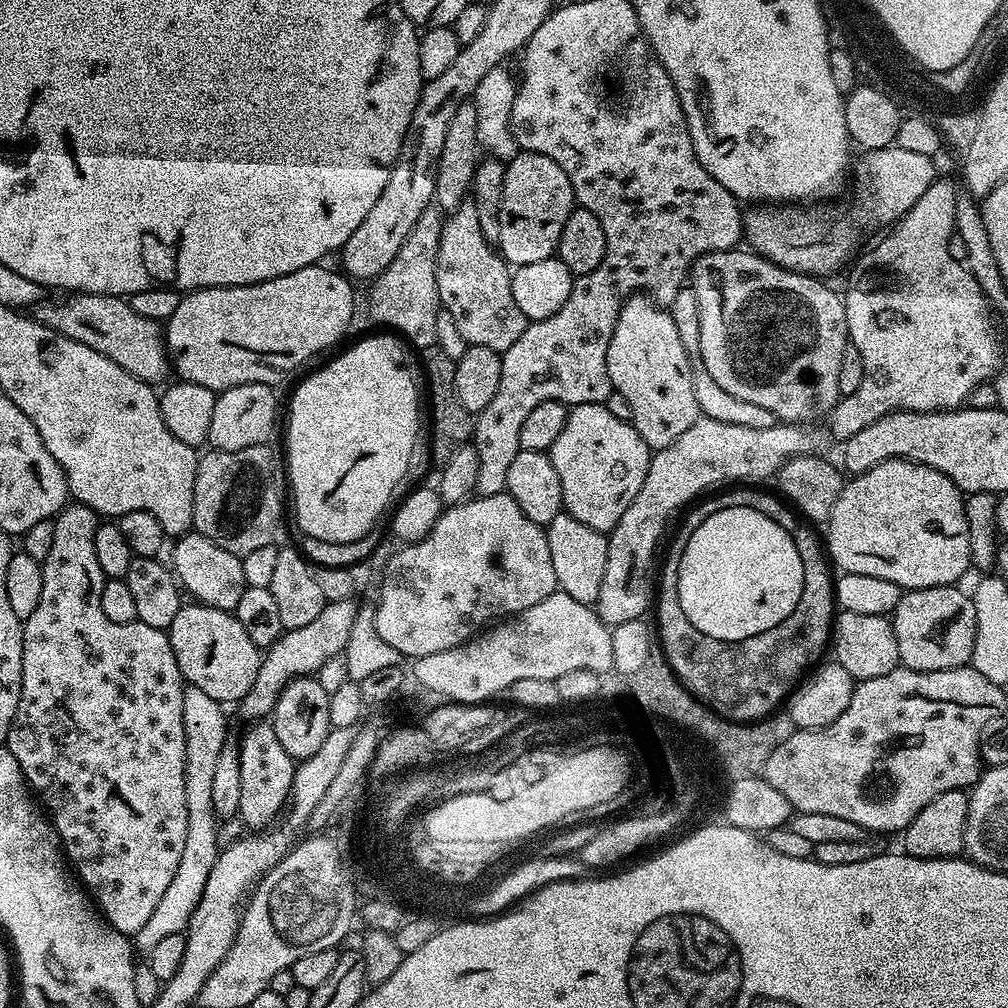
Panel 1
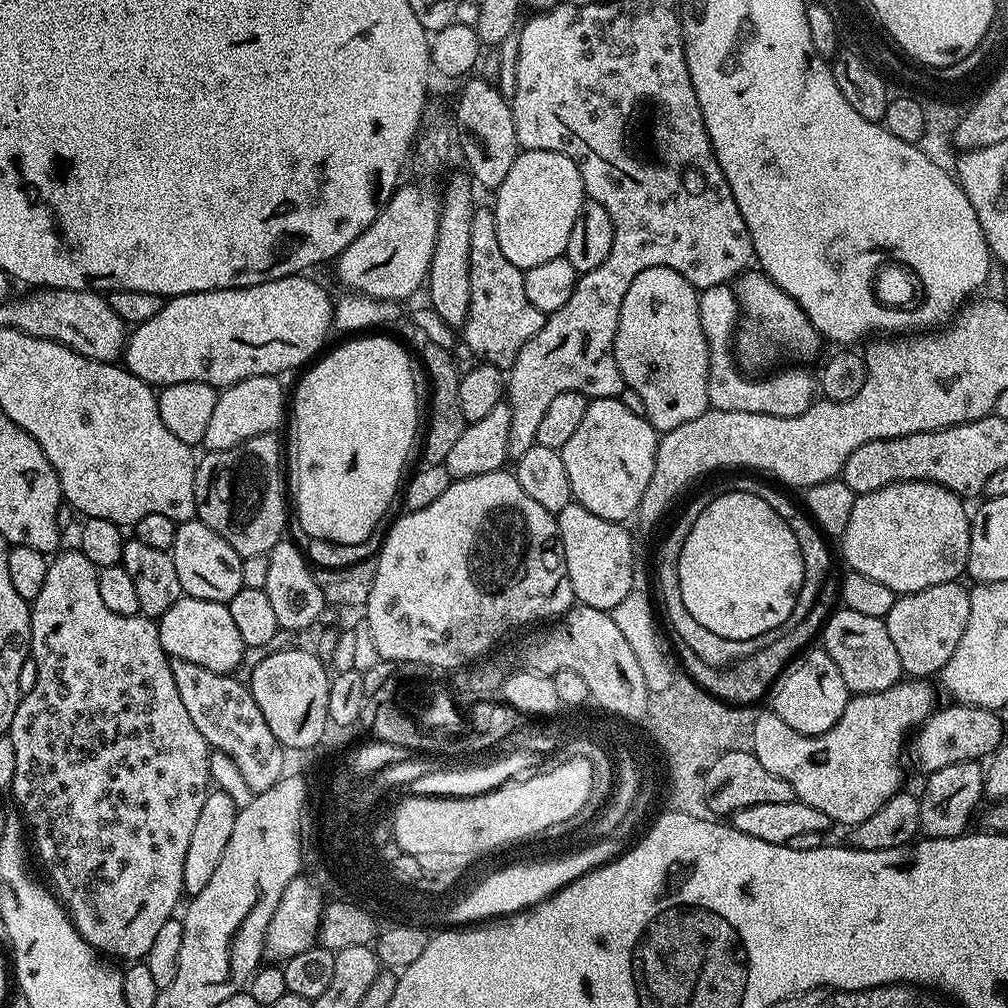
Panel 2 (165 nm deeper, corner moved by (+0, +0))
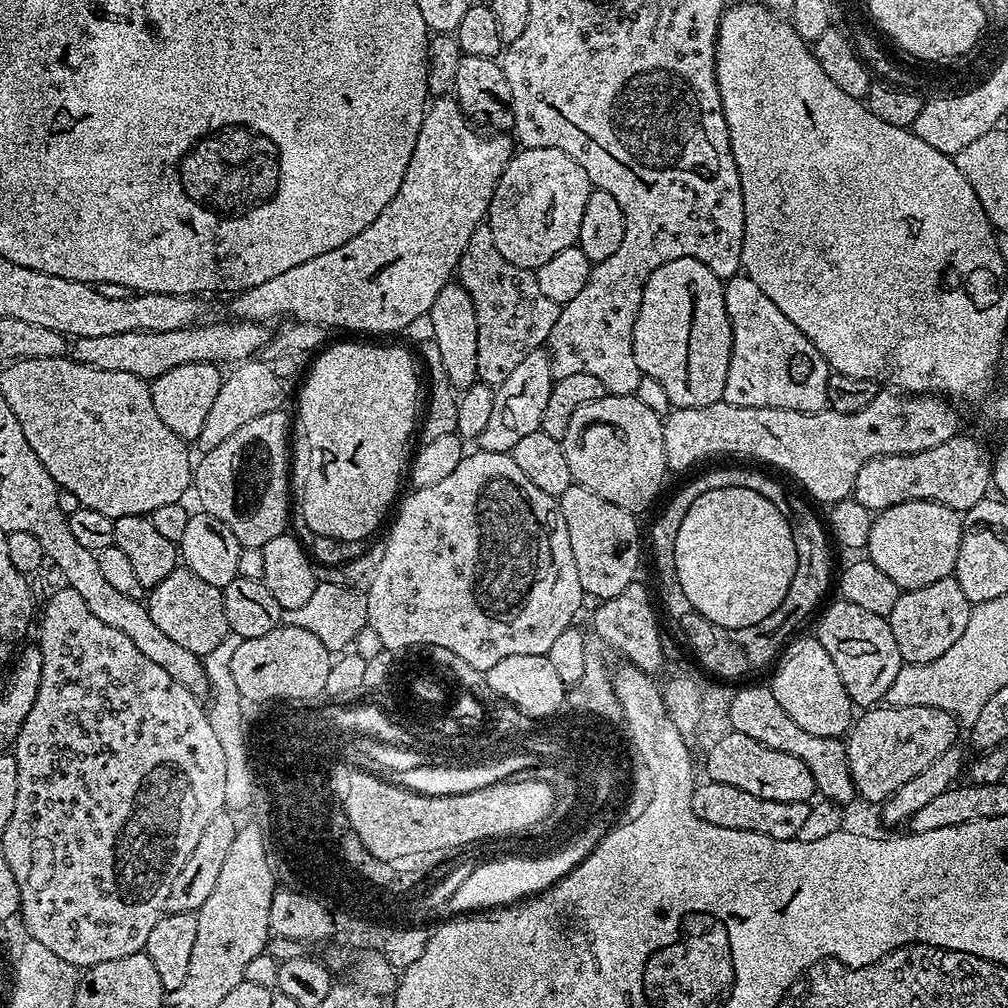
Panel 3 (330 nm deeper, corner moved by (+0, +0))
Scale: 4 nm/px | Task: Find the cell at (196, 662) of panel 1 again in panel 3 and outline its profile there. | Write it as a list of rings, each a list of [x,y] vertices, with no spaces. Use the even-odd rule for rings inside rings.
[[[183,566],[177,567],[147,593],[146,607],[154,626],[170,635],[188,651],[197,654],[214,650],[230,631],[223,591],[210,586],[210,582],[202,582],[202,578]]]

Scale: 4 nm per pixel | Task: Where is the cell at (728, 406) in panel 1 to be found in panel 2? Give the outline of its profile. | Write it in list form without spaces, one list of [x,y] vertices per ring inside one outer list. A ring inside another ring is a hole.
[[[731,283],[710,286],[700,292],[698,302],[698,318],[702,318],[702,332],[706,334],[706,342],[710,350],[710,378],[708,379],[708,402],[715,411],[737,412],[738,414],[770,414],[778,418],[794,418],[802,414],[814,403],[818,396],[818,380],[804,368],[784,368],[765,380],[751,380],[742,371],[741,365],[736,359],[734,351],[734,337],[740,318],[740,303],[736,300],[736,294]]]

